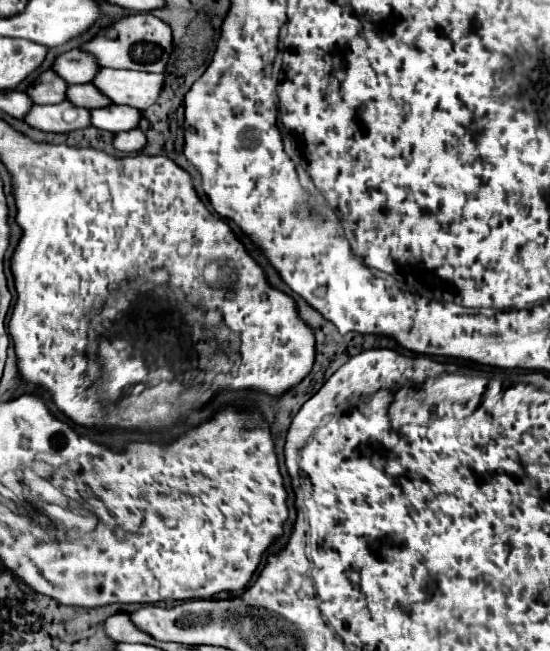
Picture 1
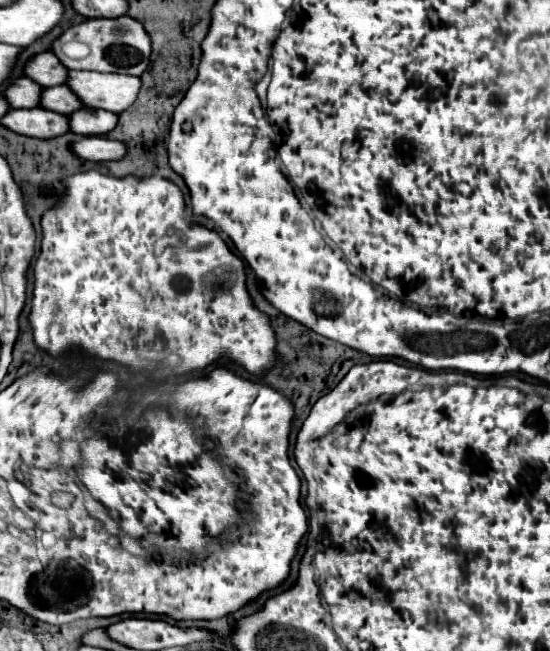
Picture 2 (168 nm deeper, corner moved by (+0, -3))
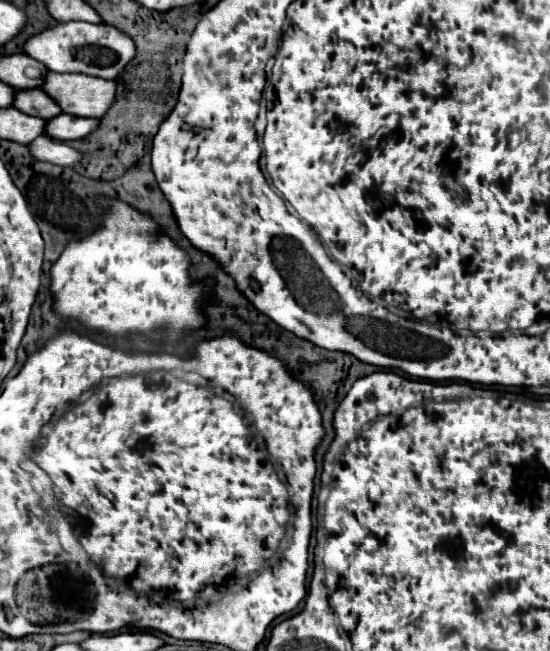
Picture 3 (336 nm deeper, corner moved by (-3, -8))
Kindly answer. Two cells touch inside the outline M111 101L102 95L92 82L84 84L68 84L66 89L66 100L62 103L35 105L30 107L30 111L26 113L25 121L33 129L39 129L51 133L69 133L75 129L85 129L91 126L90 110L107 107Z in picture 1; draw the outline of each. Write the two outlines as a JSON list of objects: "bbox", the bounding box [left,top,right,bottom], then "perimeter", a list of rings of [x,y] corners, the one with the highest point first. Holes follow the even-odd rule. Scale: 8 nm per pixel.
[{"bbox":[65,82,111,110],"perimeter":[[[92,82],[68,84],[65,101],[73,103],[75,107],[82,107],[88,110],[107,107],[107,105],[111,104],[111,101],[102,95],[102,93],[92,85]]]},{"bbox":[23,100,91,133],"perimeter":[[[65,100],[55,104],[33,104],[23,121],[33,129],[51,133],[69,133],[91,126],[90,110],[75,107]]]}]

